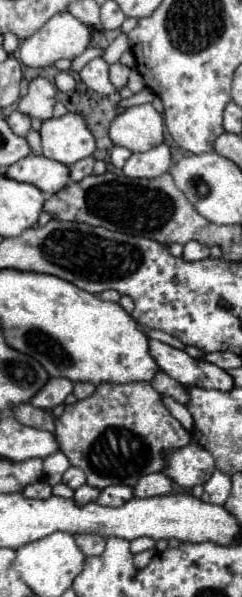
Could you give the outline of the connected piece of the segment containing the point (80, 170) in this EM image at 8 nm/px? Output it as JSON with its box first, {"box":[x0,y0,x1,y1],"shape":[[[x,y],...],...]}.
{"box":[71,156,95,182],"shape":[[[93,156],[79,160],[77,164],[71,166],[71,180],[75,180],[75,182],[83,180],[85,176],[89,176],[93,172],[93,166],[95,166],[95,158]]]}

